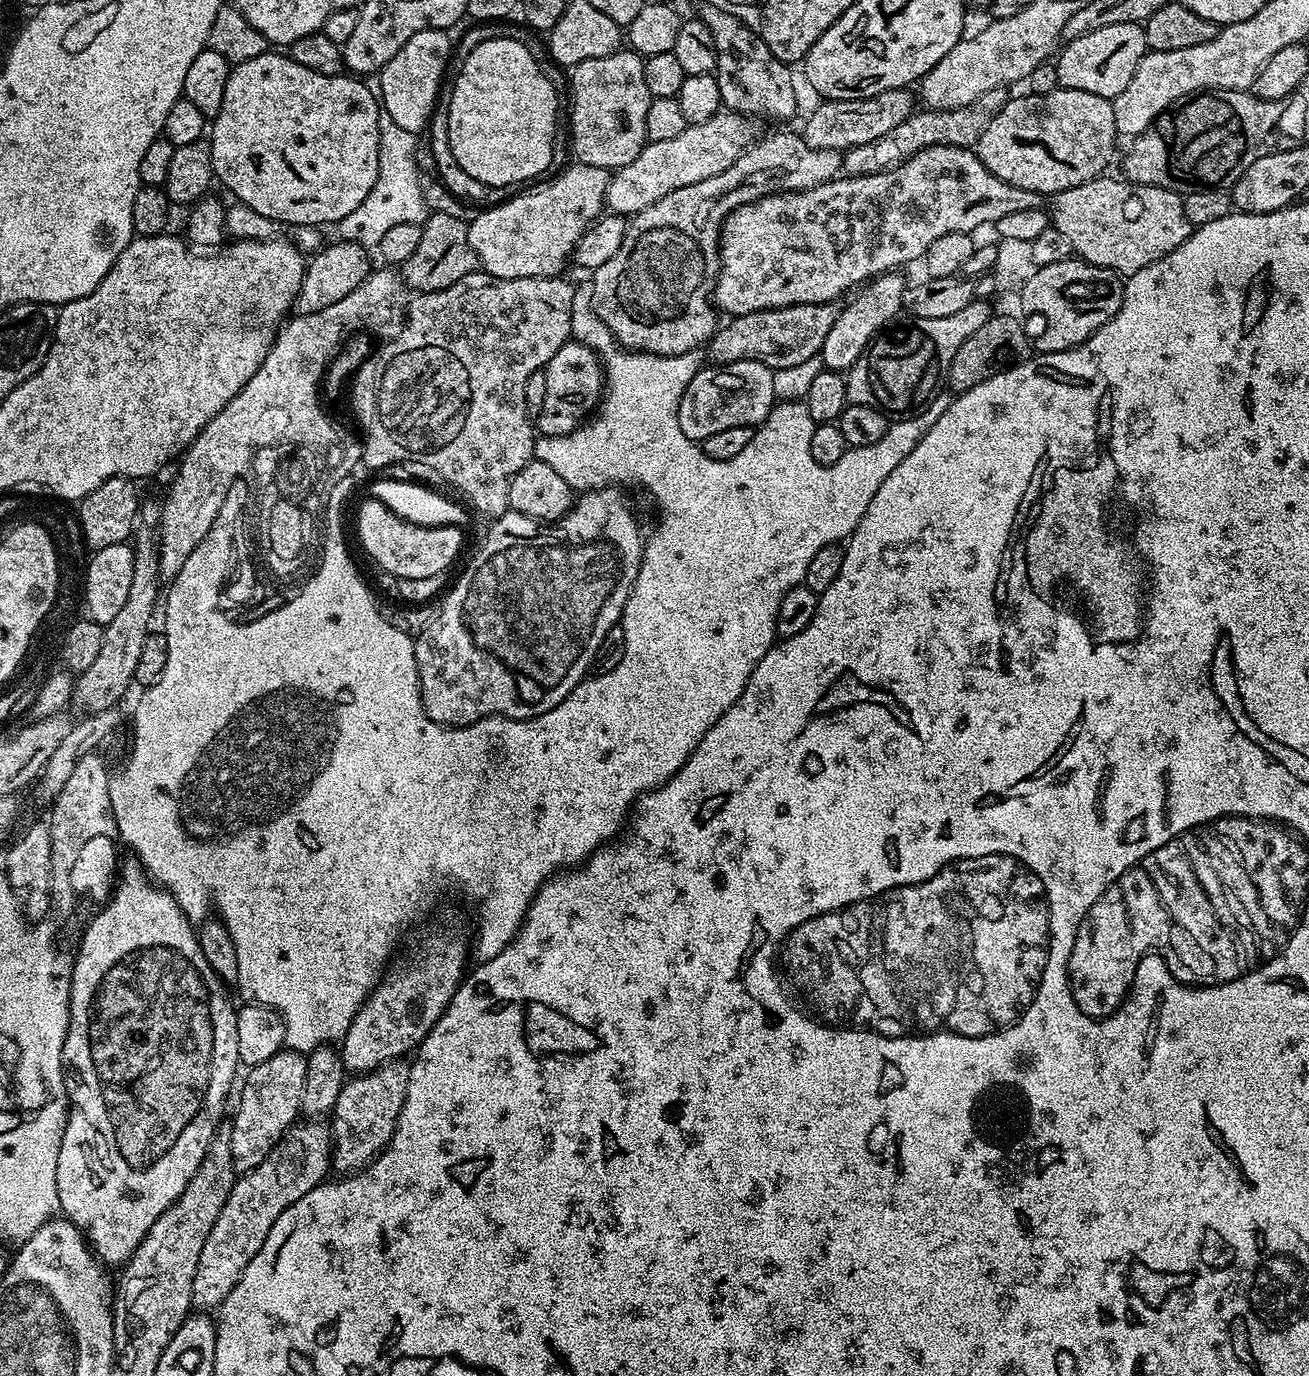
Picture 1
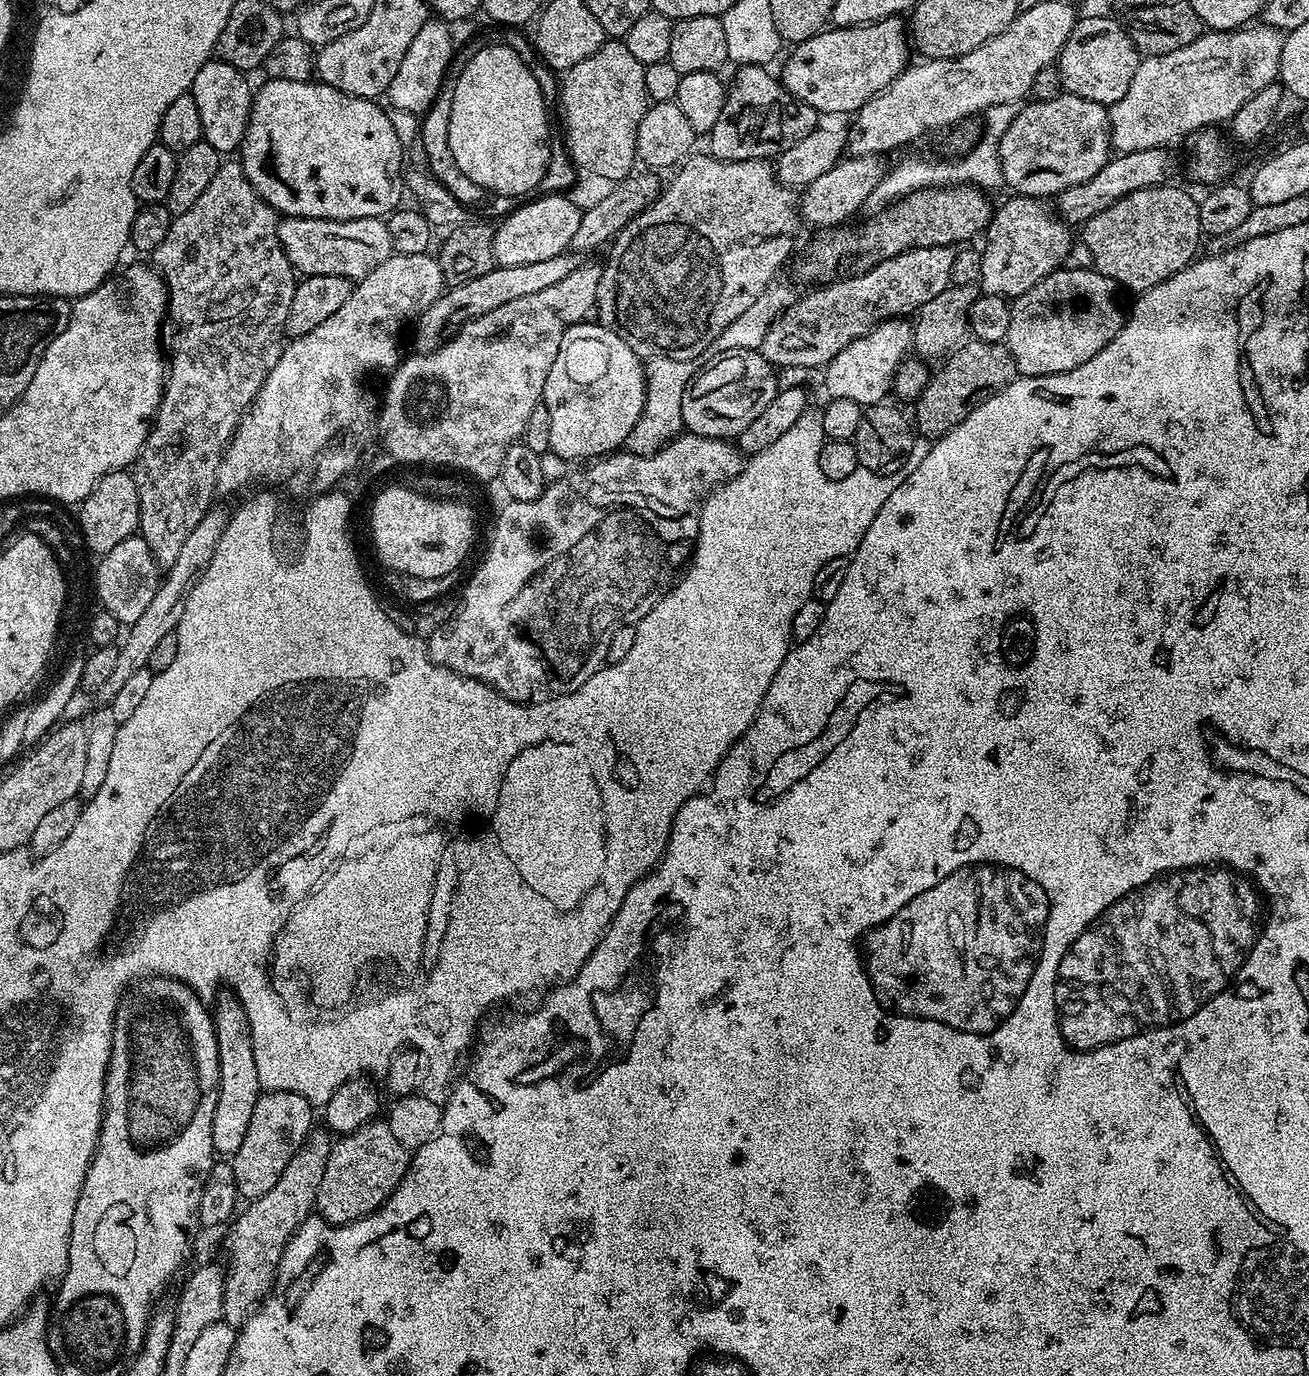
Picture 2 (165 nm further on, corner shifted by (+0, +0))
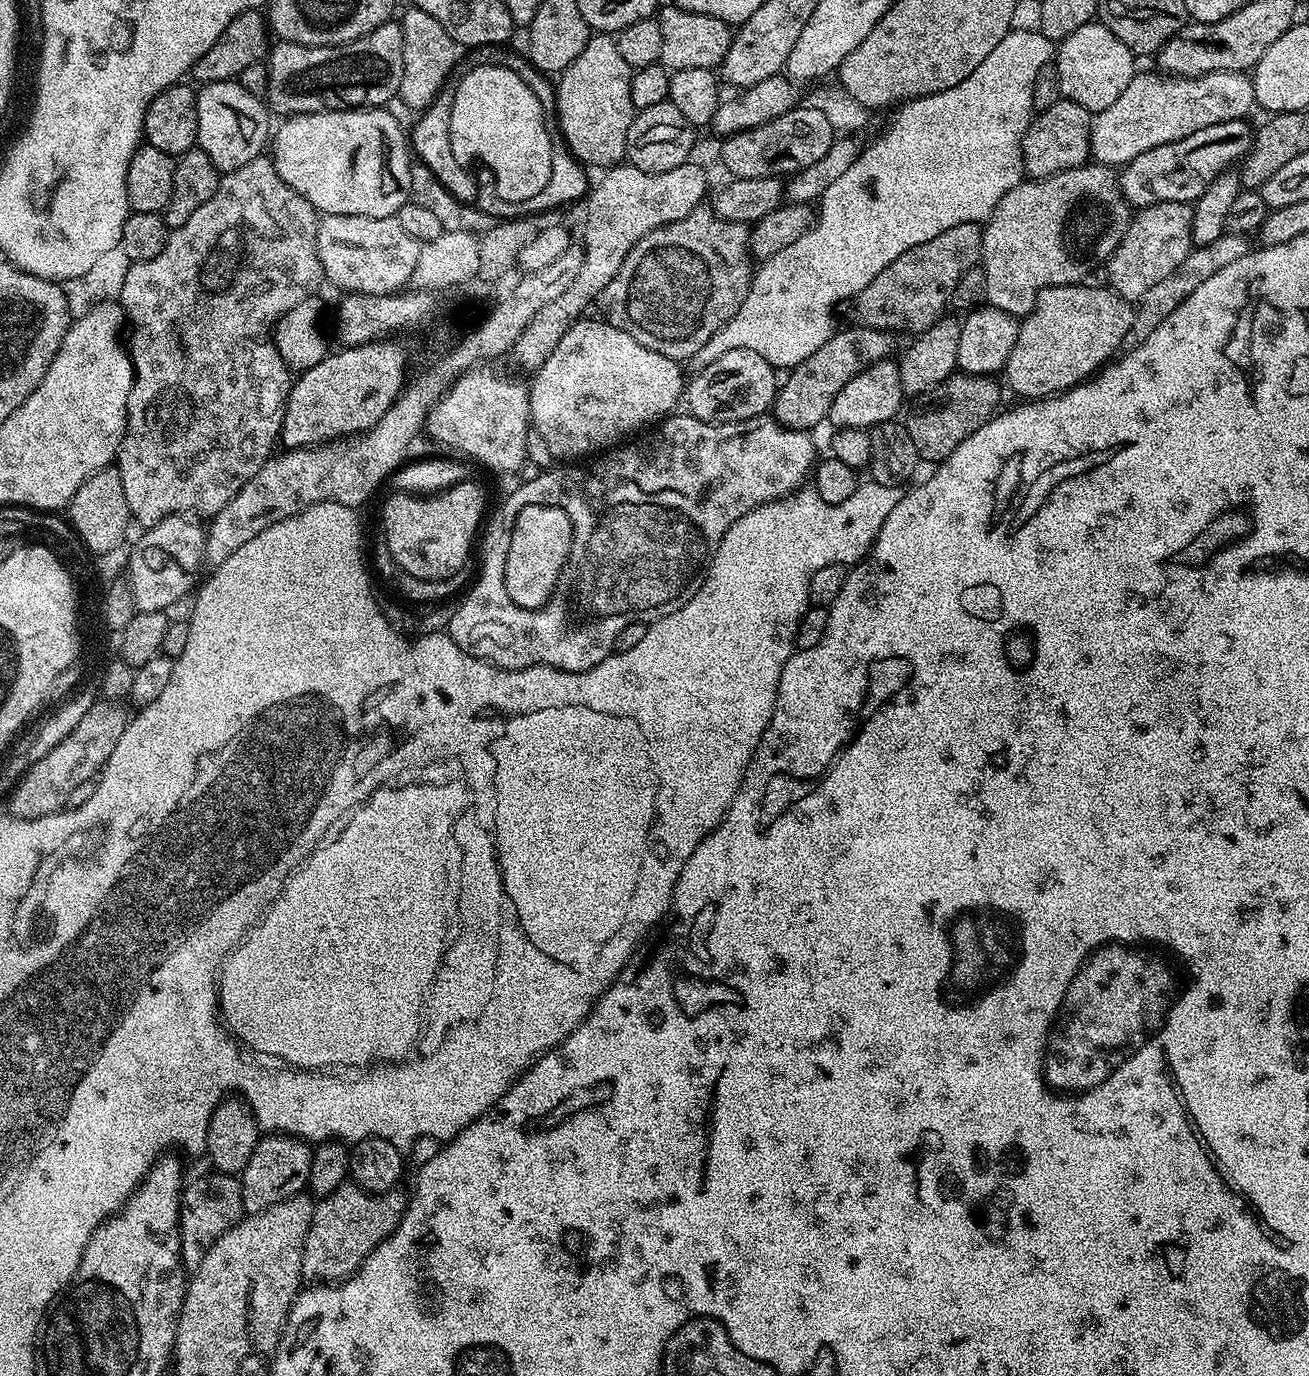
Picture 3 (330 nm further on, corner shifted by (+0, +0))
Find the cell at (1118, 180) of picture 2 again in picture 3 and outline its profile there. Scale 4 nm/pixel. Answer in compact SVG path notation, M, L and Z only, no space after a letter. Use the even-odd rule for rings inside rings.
M1243 119L1206 126L1206 130L1194 130L1194 134L1178 138L1178 142L1166 142L1166 146L1154 146L1154 150L1146 150L1146 154L1138 154L1138 158L1123 165L1118 172L1124 201L1136 210L1158 202L1192 204L1220 172L1244 159L1254 135L1253 125L1248 123Z

